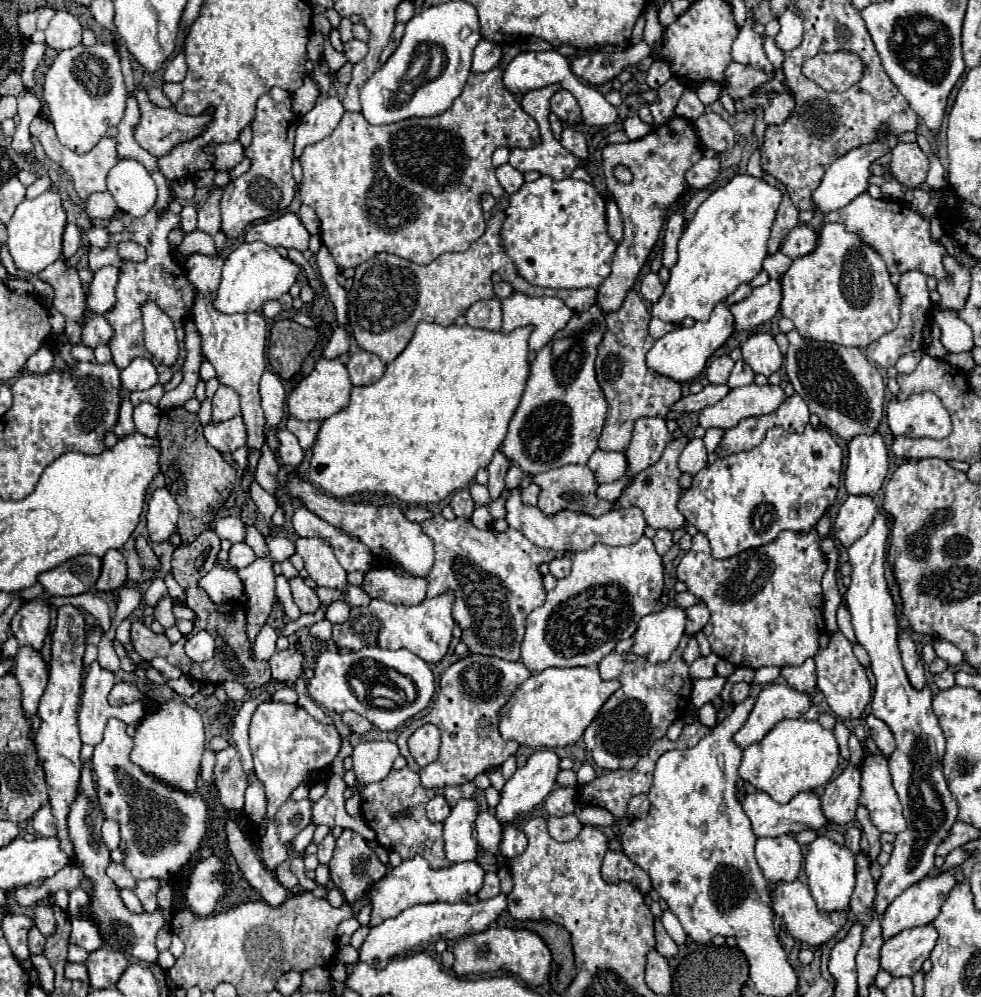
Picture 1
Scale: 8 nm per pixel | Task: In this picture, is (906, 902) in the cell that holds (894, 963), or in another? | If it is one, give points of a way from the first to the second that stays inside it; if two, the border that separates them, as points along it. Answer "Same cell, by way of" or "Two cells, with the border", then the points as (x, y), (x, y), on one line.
Two cells, with the border (886, 940), (896, 936), (902, 930), (932, 923)

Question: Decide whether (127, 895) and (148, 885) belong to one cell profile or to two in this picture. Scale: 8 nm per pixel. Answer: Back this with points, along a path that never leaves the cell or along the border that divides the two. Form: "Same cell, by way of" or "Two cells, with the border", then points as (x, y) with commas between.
Two cells, with the border (133, 889), (134, 894), (136, 894), (136, 896), (138, 896), (138, 898), (140, 899), (140, 902), (142, 903), (142, 906), (144, 907), (145, 911)

